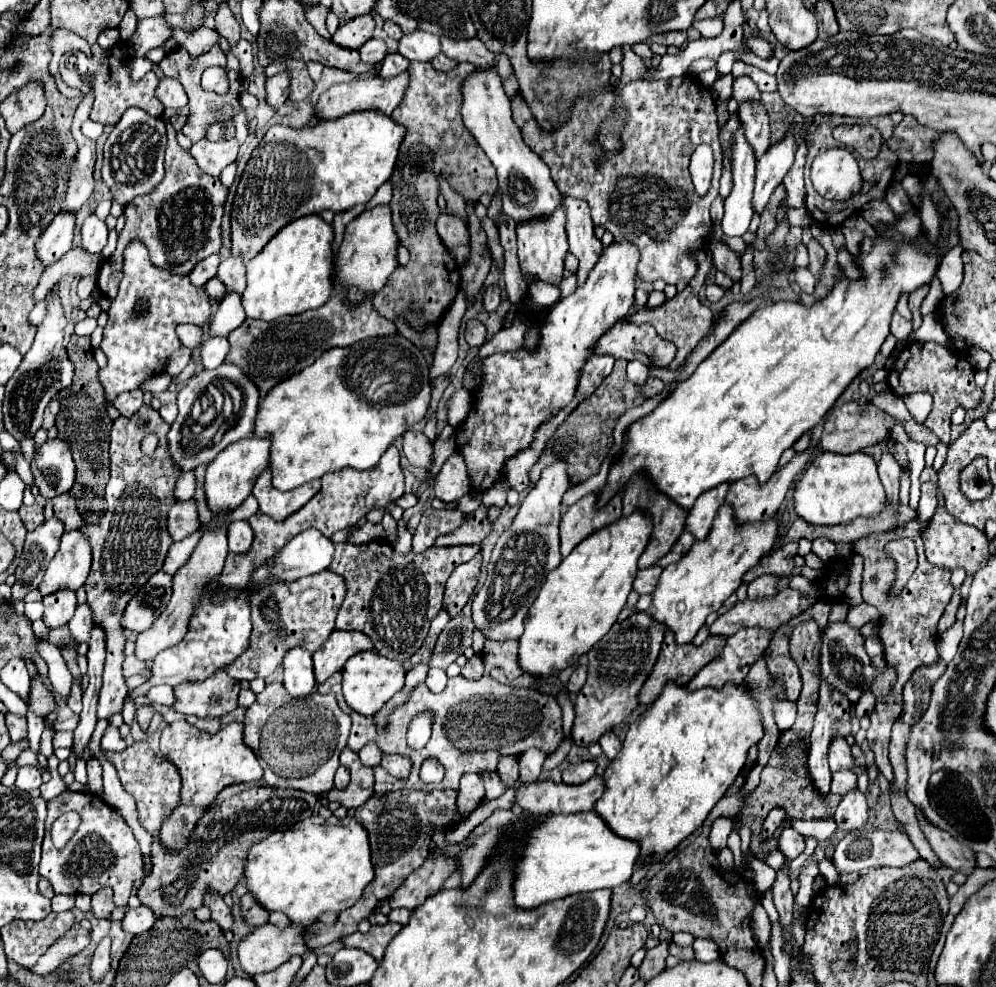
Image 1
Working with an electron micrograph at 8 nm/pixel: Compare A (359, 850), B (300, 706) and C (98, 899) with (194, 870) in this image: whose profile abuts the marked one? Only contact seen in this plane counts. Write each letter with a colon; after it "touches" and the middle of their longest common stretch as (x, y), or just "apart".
A: touches (266, 837)
B: touches (307, 792)
C: apart

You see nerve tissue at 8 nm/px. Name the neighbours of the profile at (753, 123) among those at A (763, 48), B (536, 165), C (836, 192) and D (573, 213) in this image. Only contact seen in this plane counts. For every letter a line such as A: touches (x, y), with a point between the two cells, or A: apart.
A: apart
B: apart
C: apart
D: apart

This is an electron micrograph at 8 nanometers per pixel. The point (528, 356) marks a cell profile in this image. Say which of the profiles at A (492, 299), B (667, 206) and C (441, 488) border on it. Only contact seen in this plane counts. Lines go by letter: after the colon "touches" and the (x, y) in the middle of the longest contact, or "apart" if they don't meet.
A: apart
B: touches (636, 249)
C: touches (466, 469)

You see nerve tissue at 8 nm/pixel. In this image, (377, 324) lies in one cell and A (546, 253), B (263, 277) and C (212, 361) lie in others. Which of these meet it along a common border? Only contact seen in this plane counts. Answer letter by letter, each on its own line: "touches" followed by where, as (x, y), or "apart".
A: apart
B: touches (326, 302)
C: touches (228, 350)

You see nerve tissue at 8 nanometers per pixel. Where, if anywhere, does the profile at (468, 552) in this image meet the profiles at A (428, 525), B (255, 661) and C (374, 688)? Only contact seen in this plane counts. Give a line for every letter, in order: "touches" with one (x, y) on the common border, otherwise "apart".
A: touches (423, 551)
B: touches (344, 594)
C: touches (386, 657)

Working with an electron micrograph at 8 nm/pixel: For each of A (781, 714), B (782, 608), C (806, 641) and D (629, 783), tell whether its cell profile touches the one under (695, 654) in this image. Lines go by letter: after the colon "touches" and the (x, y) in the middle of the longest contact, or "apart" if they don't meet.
A: apart
B: touches (719, 635)
C: apart
D: touches (662, 690)

